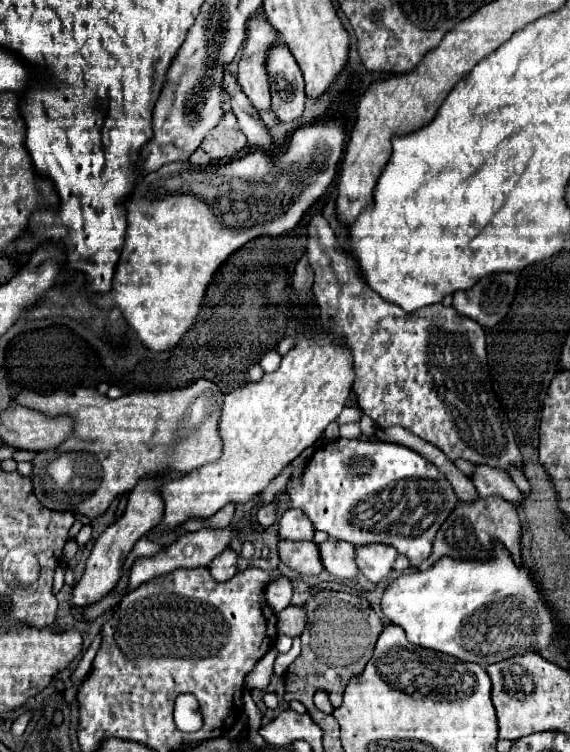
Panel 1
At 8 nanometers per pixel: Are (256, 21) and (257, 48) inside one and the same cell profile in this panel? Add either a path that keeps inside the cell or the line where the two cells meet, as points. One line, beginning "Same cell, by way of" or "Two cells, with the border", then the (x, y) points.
Same cell, by way of (261, 34)

